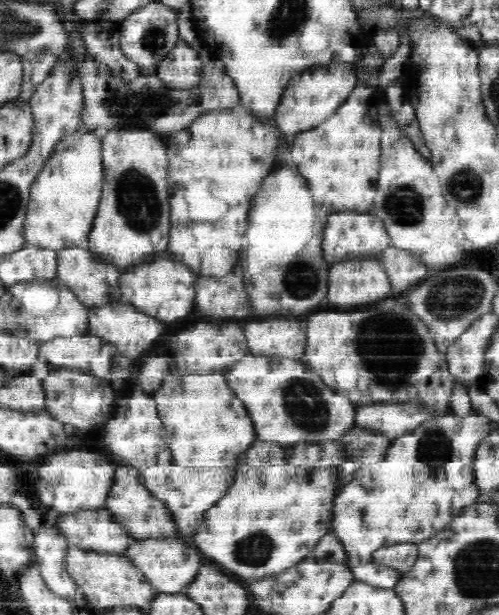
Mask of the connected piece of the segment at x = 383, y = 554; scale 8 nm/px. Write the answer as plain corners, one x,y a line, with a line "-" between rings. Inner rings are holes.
395,542
380,546
373,555
373,561
377,564
391,567
403,574
415,566
417,558
419,558
419,548
415,542

